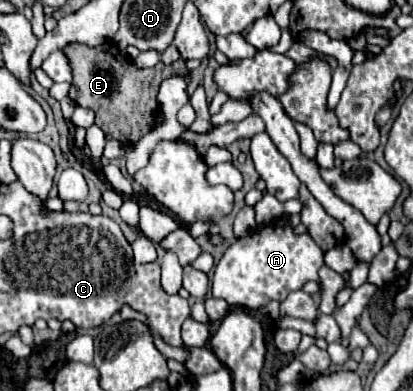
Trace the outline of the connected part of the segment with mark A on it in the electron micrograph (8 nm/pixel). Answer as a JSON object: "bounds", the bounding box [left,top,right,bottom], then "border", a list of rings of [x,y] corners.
{"bounds":[211,226,323,310],"border":[[[261,226],[251,232],[249,238],[239,238],[227,248],[215,266],[211,292],[215,298],[227,300],[231,306],[257,310],[271,300],[285,300],[289,292],[301,290],[307,280],[317,282],[321,266],[323,252],[311,236],[295,236],[293,230],[285,226]]]}

